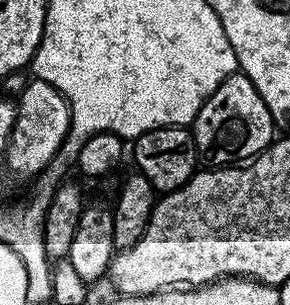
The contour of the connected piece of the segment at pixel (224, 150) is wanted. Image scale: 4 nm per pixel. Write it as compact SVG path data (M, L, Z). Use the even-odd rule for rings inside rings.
M237 74L226 78L214 94L210 94L208 101L200 107L200 113L196 115L190 131L196 140L196 154L201 161L205 160L208 166L236 166L241 162L247 162L253 156L259 156L274 139L274 125L270 110L266 110L266 102L258 94L254 82L243 74Z

